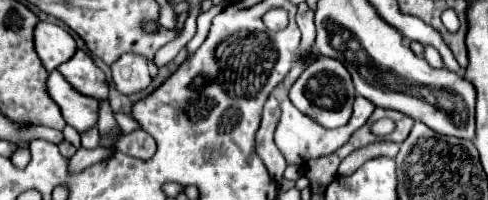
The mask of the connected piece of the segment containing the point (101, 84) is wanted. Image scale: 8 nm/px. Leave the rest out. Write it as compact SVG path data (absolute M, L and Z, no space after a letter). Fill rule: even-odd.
M77 51L69 61L59 65L57 69L79 93L95 99L107 99L105 73L93 63L93 59L85 51Z

